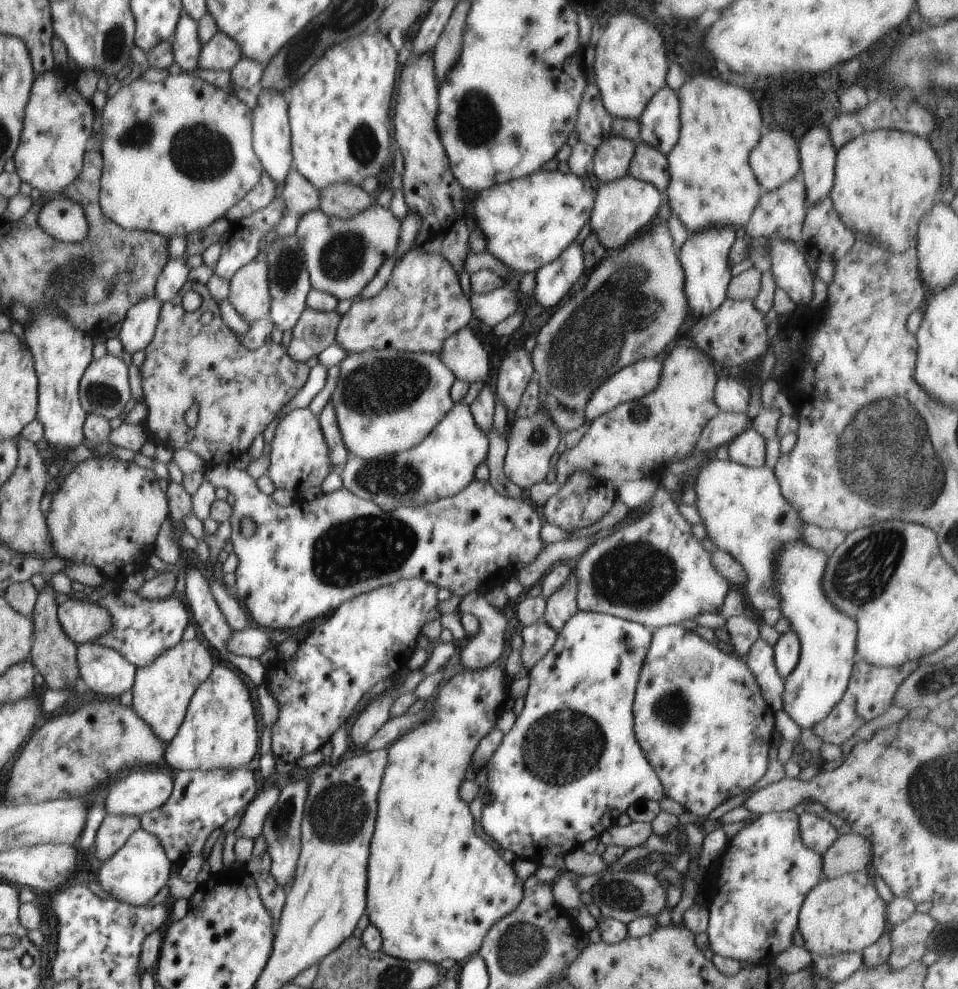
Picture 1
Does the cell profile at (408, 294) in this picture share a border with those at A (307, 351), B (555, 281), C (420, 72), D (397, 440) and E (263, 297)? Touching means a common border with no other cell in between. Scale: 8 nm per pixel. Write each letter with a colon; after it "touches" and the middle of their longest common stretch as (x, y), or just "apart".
A: touches (336, 329)
B: apart
C: touches (441, 256)
D: touches (395, 349)
E: apart

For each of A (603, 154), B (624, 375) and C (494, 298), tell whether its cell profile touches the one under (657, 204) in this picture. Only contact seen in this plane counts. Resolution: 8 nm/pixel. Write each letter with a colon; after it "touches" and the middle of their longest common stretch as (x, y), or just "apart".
A: touches (617, 177)
B: apart
C: apart

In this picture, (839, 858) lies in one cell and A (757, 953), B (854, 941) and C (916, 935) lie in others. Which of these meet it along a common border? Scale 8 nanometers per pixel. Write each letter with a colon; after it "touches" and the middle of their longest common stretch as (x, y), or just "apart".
A: touches (822, 866)
B: touches (842, 874)
C: apart

